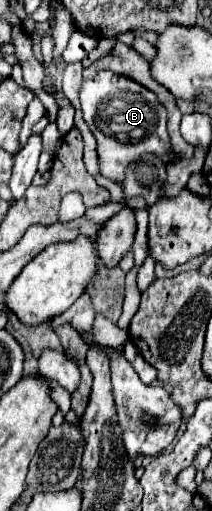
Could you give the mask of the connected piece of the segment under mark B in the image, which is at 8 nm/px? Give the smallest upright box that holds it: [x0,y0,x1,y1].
[80,71,172,183]

